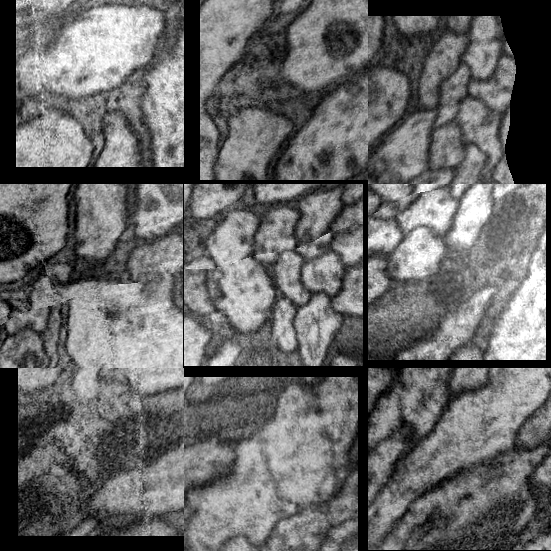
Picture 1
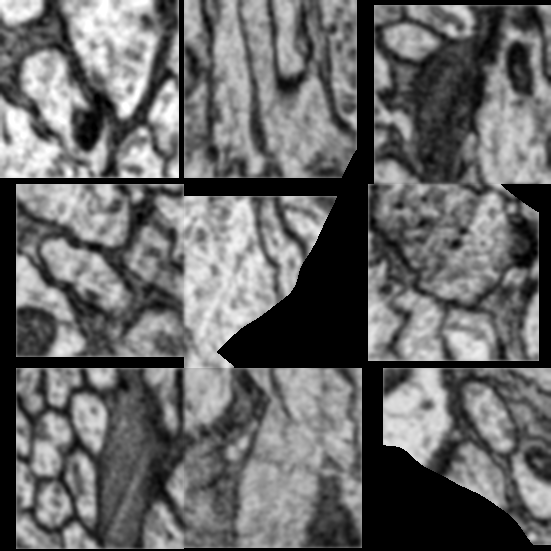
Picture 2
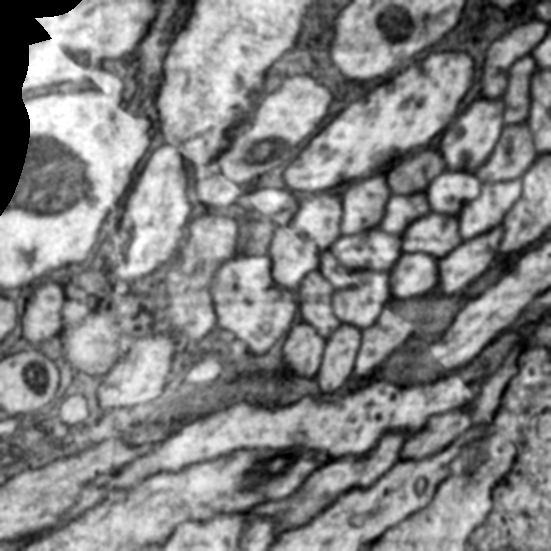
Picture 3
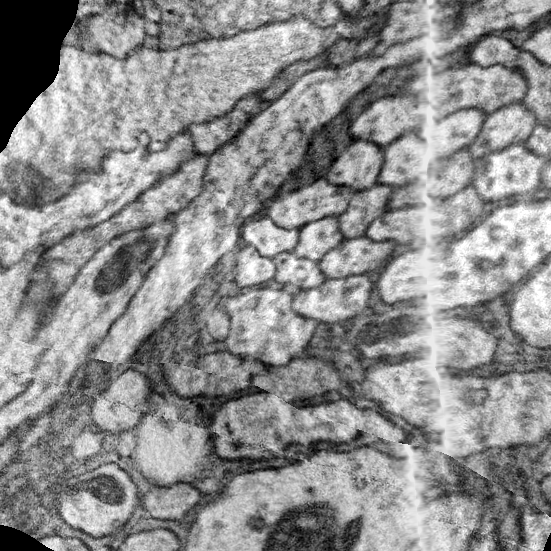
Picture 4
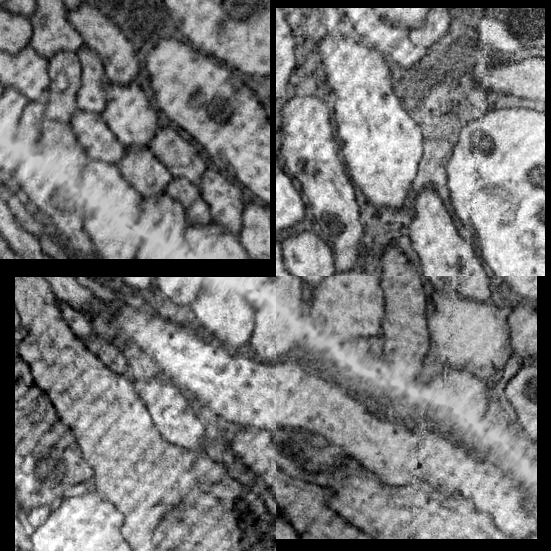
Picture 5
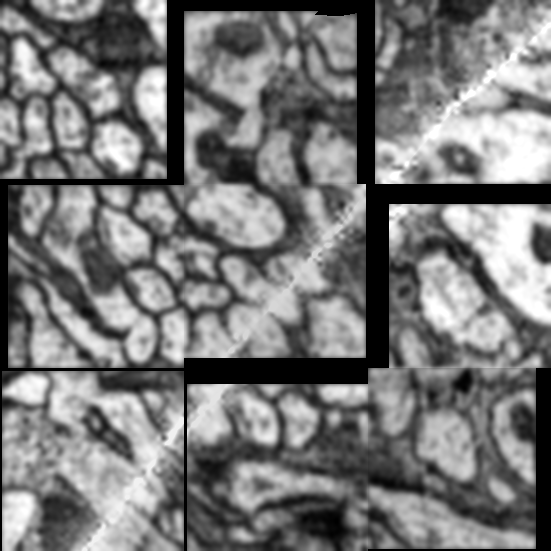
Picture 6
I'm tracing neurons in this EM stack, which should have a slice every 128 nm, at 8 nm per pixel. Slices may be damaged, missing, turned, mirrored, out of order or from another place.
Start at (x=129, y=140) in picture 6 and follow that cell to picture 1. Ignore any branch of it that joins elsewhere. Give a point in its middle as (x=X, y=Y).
(x=402, y=157)

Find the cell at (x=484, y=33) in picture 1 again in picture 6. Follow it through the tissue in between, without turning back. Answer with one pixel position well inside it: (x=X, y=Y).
(x=26, y=73)

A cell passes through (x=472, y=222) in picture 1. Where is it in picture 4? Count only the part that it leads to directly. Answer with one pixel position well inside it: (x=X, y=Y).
(x=381, y=121)

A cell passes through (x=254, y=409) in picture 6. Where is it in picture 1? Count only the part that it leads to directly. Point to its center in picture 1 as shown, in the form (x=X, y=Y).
(x=314, y=326)

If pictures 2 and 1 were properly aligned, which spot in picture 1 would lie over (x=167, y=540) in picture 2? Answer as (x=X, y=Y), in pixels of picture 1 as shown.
(x=403, y=411)

